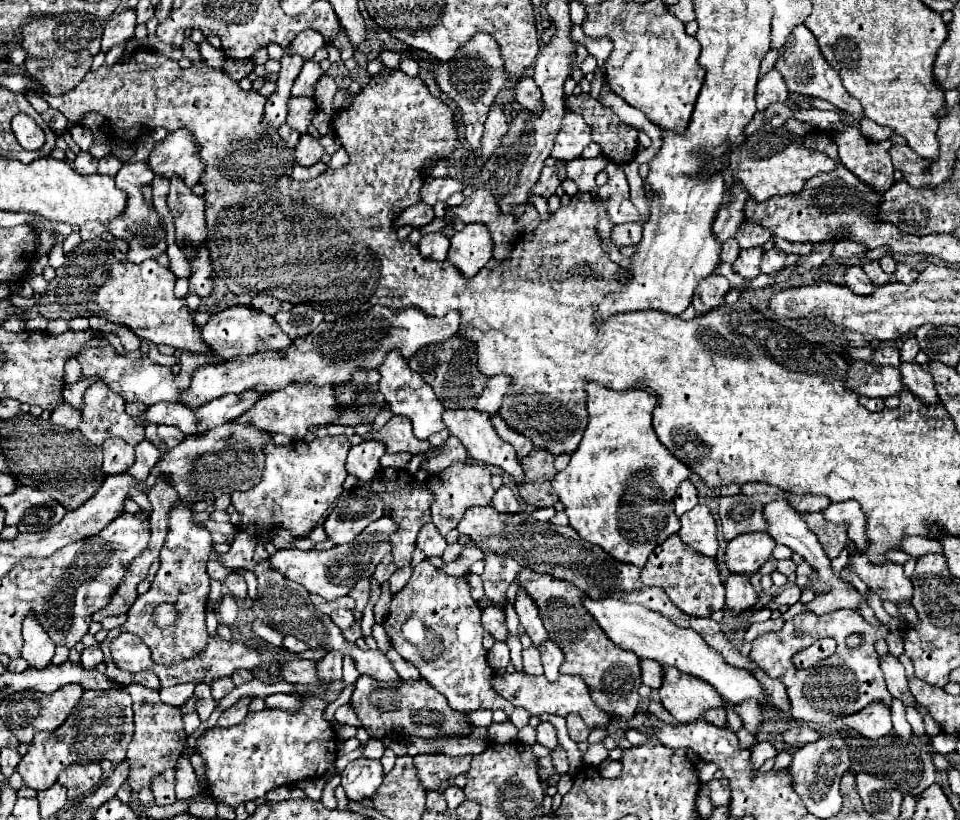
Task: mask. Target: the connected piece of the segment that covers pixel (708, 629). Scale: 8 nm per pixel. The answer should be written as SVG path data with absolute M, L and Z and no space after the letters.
M473 506L463 514L463 534L471 536L475 542L479 542L479 548L483 552L495 552L495 554L507 554L523 568L531 568L537 572L547 572L559 580L567 580L575 584L579 590L583 590L593 600L605 600L605 598L617 598L623 602L639 602L647 606L649 610L661 612L665 618L669 618L673 624L681 628L693 628L703 636L703 640L713 646L717 652L723 654L723 658L737 666L753 672L757 664L749 656L741 656L739 650L733 648L733 644L725 638L719 624L711 618L695 618L685 612L681 612L677 606L671 604L669 596L661 588L649 588L639 580L639 568L627 562L619 562L613 556L609 556L603 548L595 544L587 544L581 540L581 536L571 526L557 526L551 522L539 522L529 512L497 512L493 506Z

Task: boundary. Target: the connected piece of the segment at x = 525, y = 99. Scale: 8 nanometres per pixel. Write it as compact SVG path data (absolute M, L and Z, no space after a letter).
M525 76L525 78L521 78L521 80L517 82L517 86L515 86L515 100L517 100L523 108L527 108L527 110L531 110L533 114L541 116L541 112L543 112L541 90L537 88L537 84L535 84L535 80L533 80L531 76Z

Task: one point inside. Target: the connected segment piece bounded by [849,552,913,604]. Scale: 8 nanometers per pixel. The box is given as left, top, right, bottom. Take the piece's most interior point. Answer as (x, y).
(889, 583)

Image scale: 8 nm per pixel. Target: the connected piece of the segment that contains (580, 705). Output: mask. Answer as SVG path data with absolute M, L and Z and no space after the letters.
M501 672L495 676L493 680L493 686L495 690L507 698L513 706L521 706L525 708L531 716L541 716L541 714L557 714L557 716L567 716L567 714L579 714L585 724L589 728L597 728L597 726L605 726L609 724L609 714L601 712L591 696L589 696L589 690L587 690L587 684L581 680L581 676L559 676L555 682L547 682L545 676L529 676L529 674L523 674L523 672L513 672L513 674L507 674L507 672Z

